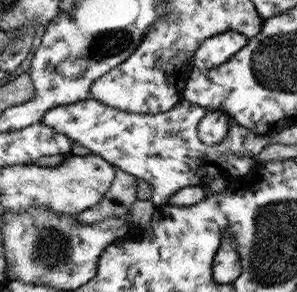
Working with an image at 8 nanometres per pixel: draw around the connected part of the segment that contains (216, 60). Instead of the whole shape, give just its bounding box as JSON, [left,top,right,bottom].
[194,31,249,70]

